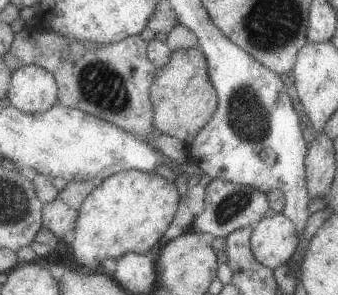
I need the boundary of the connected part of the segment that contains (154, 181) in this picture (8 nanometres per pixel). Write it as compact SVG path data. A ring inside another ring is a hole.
M136 169L114 173L86 198L68 248L76 262L95 272L102 270L101 264L106 259L117 259L126 253L144 254L156 246L158 238L169 227L179 201L174 182L156 173Z

